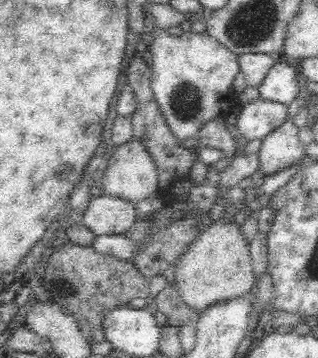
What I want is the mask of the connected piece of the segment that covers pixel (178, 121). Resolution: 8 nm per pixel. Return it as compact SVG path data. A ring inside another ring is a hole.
M155 27L152 34L153 41L149 46L152 53L150 62L151 89L173 134L182 141L189 139L189 137L198 135L205 123L223 119L227 113L231 113L231 109L235 107L233 95L238 93L238 90L232 88L231 85L233 85L235 77L239 75L239 55L220 44L206 31L198 33L189 30L180 36L175 36Z

